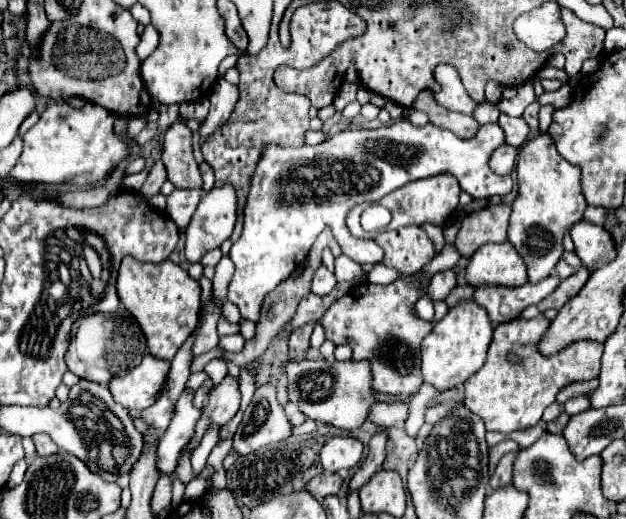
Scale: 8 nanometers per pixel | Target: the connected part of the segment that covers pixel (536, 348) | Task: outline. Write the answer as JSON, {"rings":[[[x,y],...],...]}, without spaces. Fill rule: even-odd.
{"rings":[[[540,313],[530,321],[516,317],[516,321],[506,321],[494,329],[484,367],[464,383],[464,405],[484,421],[486,431],[510,433],[534,427],[542,419],[544,409],[554,403],[558,391],[570,383],[590,381],[600,375],[600,359],[604,353],[602,343],[576,341],[554,355],[542,355],[540,341],[548,325],[550,319]],[[510,357],[516,357],[518,361],[512,361]]]}

